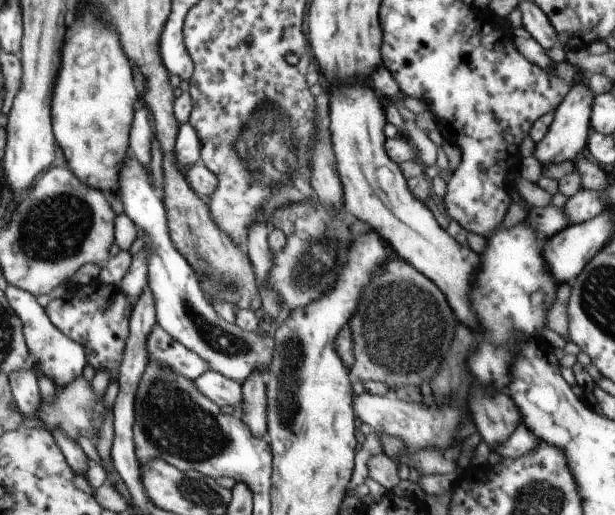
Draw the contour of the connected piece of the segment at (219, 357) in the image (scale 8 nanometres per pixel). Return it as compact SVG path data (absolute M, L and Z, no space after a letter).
M131 153L122 162L117 193L125 215L145 234L145 248L148 250L147 286L154 296L157 324L174 340L180 341L202 358L210 370L238 384L244 384L252 372L260 370L266 374L268 366L272 364L274 342L258 332L245 331L236 324L230 324L216 314L211 302L202 294L196 272L180 251L172 246L163 199L152 188L146 166L140 164Z

